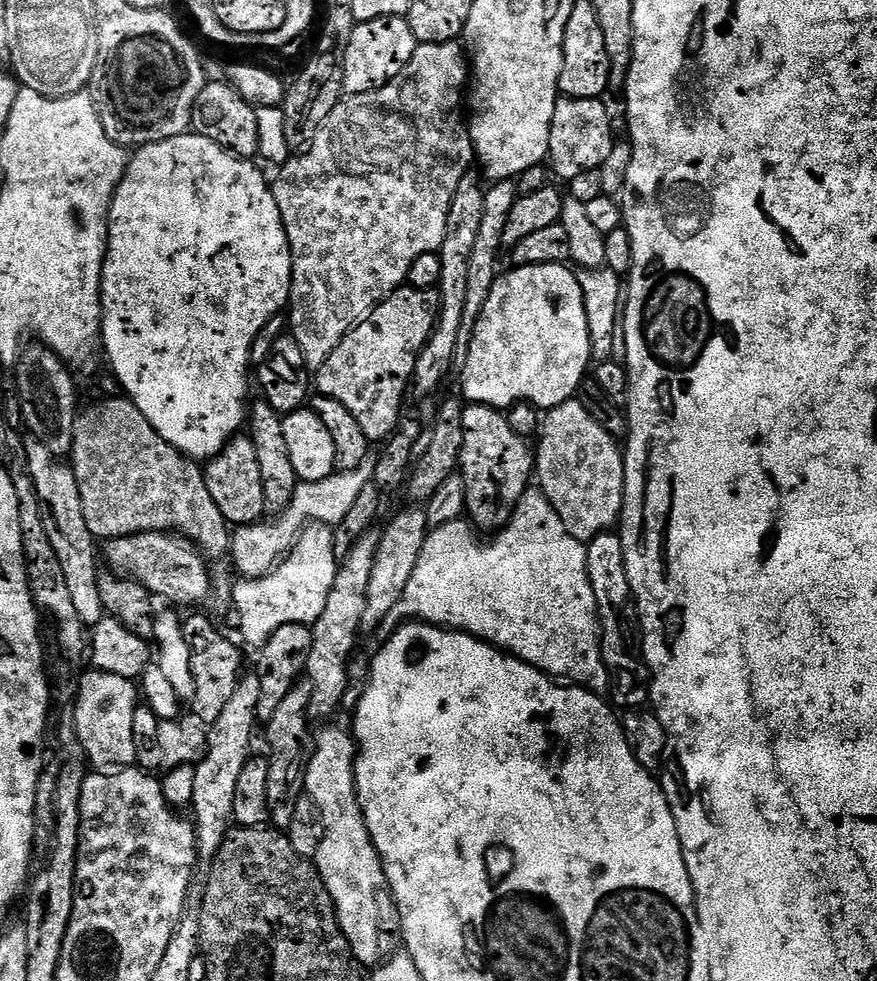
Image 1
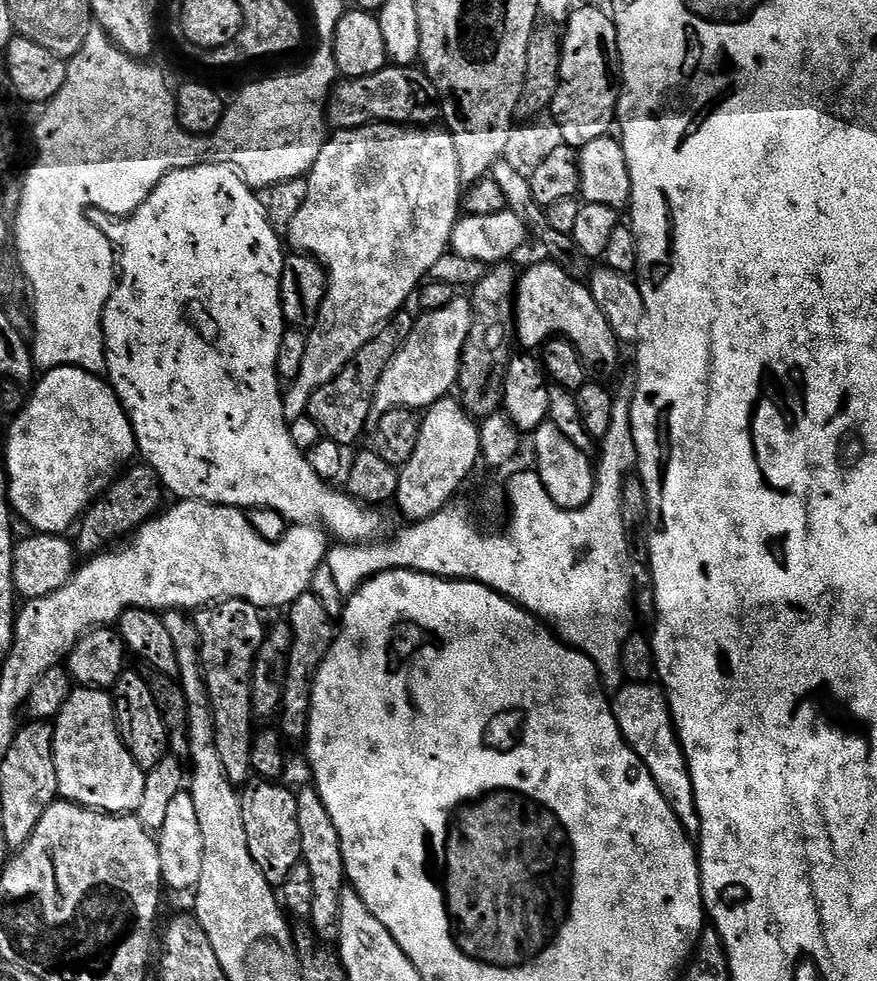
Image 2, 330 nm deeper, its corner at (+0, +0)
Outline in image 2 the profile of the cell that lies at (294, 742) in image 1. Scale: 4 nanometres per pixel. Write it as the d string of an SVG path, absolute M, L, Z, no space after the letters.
M306 591L293 604L287 605L286 622L292 628L292 645L290 646L290 662L286 670L286 686L280 703L278 728L285 741L303 741L308 735L308 719L312 705L312 684L316 681L316 672L332 649L332 641L336 639L337 625L312 591Z

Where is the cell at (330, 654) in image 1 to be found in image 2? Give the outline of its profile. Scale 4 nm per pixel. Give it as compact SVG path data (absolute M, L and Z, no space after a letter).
M307 787L296 792L296 801L298 802L298 834L302 834L300 858L310 870L310 883L314 885L314 906L310 906L310 923L313 924L311 927L321 941L332 942L340 934L340 907L346 887L342 862L342 838L338 838L338 830L334 827L326 806L322 806L322 798L316 793L315 787Z

